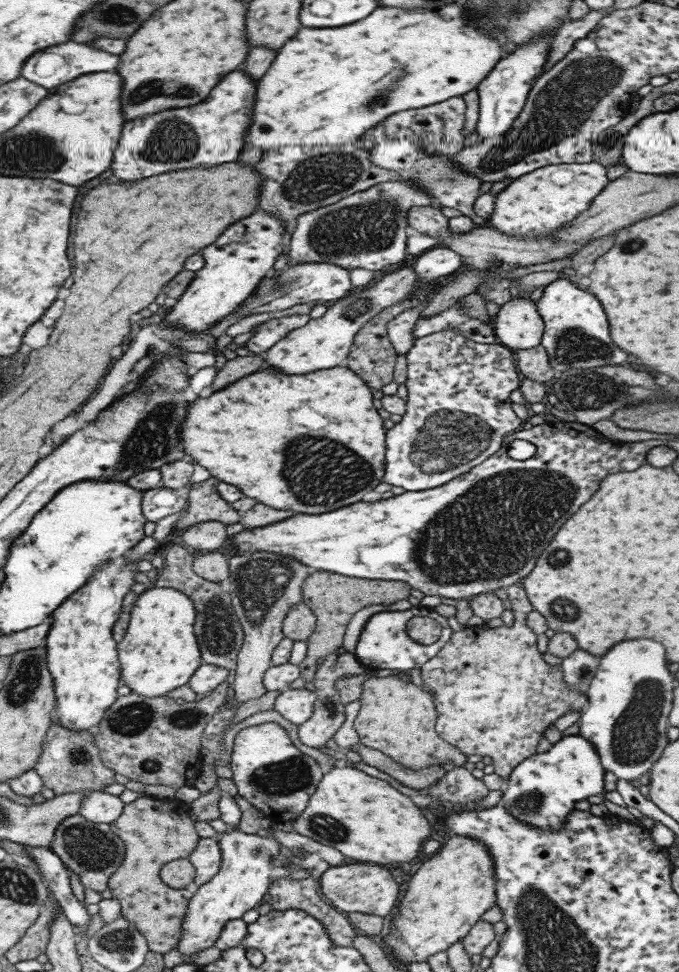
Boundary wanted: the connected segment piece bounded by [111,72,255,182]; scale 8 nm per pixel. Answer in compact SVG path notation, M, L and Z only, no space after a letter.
M229 72L211 92L209 96L191 106L191 108L177 108L177 110L165 110L159 114L151 114L145 118L137 118L131 122L125 122L121 129L118 145L113 149L113 162L111 162L112 176L119 181L135 182L141 178L157 176L163 172L171 170L183 170L183 168L209 168L215 164L225 164L233 162L235 156L241 150L241 142L245 142L245 133L247 133L250 124L251 115L253 115L255 86L253 82L243 74L243 72Z

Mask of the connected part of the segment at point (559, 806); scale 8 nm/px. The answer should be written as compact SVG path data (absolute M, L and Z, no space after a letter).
M579 734L561 736L547 751L533 753L511 769L505 790L497 796L496 803L514 820L529 827L546 832L557 831L577 802L603 793L604 773L599 756L589 740Z

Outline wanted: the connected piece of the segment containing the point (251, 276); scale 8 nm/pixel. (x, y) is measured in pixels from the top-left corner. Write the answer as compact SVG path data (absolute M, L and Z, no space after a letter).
M262 210L229 224L213 244L201 250L205 264L194 272L189 286L166 310L162 324L185 333L207 333L221 317L233 312L249 298L249 294L253 294L257 282L272 272L271 266L277 256L288 250L289 241L290 233L285 231L285 221Z

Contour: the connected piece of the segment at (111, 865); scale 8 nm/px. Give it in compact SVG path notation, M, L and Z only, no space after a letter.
M79 815L69 816L58 824L49 849L59 857L63 866L79 877L84 888L100 893L107 887L111 874L121 865L124 857L123 842L109 829L108 824L93 823Z

